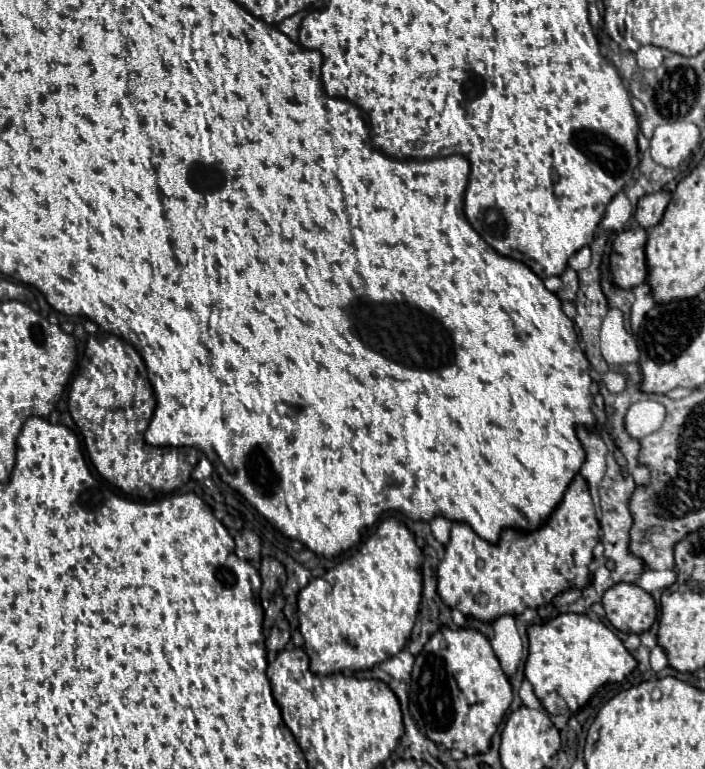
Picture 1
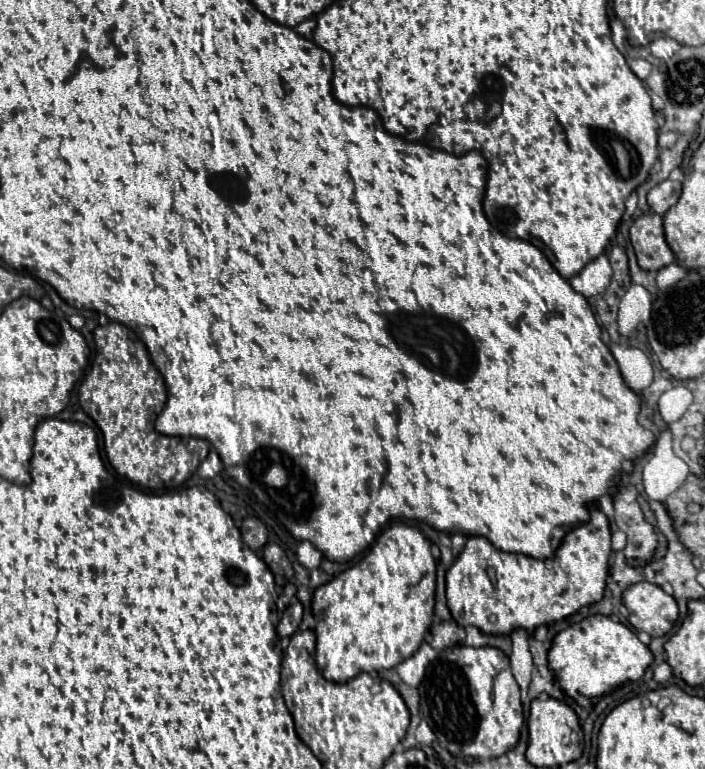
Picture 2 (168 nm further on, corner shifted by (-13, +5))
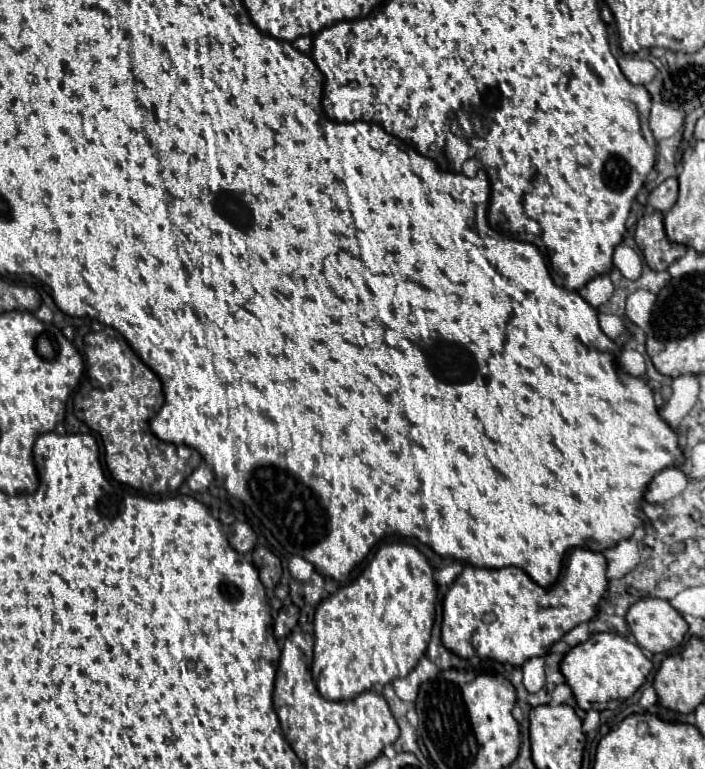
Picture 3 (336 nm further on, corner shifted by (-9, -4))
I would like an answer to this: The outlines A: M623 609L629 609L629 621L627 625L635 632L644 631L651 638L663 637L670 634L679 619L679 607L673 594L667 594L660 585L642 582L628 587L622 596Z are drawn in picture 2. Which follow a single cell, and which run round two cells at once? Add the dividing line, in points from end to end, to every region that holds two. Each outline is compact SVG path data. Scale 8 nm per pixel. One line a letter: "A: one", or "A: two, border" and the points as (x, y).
A: one

